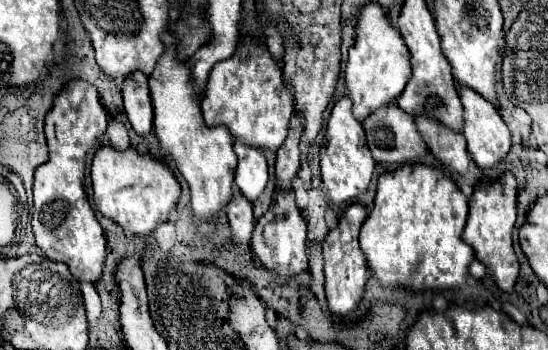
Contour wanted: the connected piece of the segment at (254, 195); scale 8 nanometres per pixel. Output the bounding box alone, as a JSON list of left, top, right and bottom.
[234,144,268,204]

